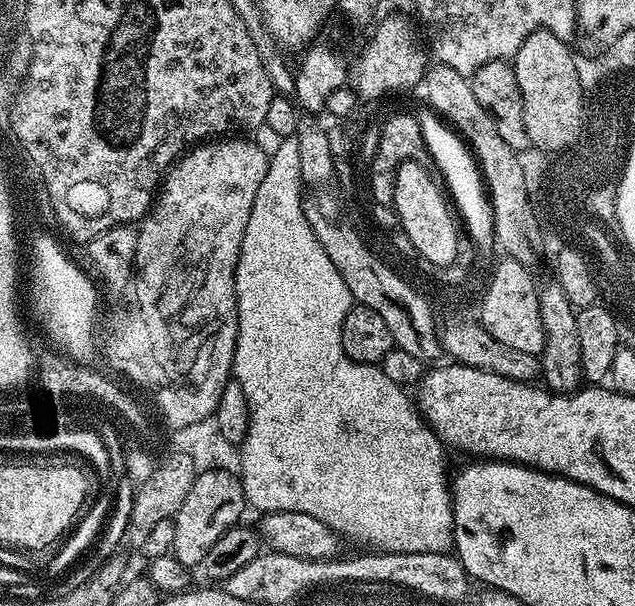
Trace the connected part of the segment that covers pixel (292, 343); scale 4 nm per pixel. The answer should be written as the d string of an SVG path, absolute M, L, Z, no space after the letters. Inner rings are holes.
M284 140L276 153L268 158L264 180L260 180L260 188L256 191L256 200L252 204L252 216L248 216L248 228L244 228L242 251L238 257L236 268L236 296L238 297L238 335L234 349L232 378L244 388L244 396L250 409L250 427L243 440L240 453L242 465L240 477L244 496L251 507L258 512L271 510L287 510L288 512L308 512L308 516L316 516L328 524L343 539L351 538L354 542L363 542L364 547L375 551L392 553L447 553L454 544L454 499L452 482L446 478L446 454L444 443L429 426L426 419L418 413L415 403L405 394L401 385L388 380L381 365L368 362L354 362L344 352L342 343L342 325L344 316L348 316L352 299L348 292L348 284L340 280L340 272L336 272L336 264L328 260L328 252L324 252L321 240L318 239L315 227L306 218L304 209L304 187L300 172L300 148L294 140Z

